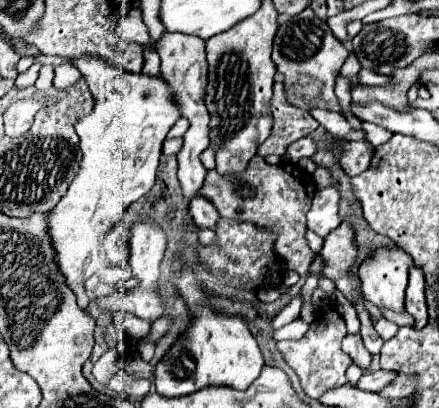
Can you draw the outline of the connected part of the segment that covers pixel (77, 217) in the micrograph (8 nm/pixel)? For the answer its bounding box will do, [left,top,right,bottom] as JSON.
[48,55,180,309]

